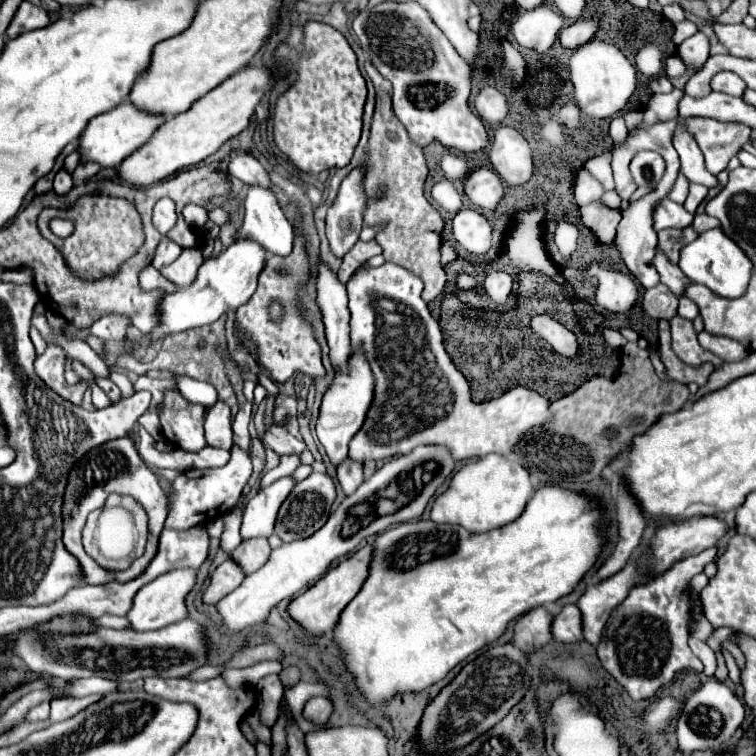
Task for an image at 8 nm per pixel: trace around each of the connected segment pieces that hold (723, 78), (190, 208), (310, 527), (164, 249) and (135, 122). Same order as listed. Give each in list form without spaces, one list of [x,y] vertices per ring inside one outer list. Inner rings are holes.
[[[721,71],[711,79],[711,89],[733,95],[733,97],[741,97],[747,87],[745,87],[745,81],[739,75],[733,75],[729,71]]]
[[[187,205],[183,209],[183,217],[193,227],[203,227],[207,223],[207,219],[209,219],[207,217],[207,211],[203,207],[197,207],[197,205]]]
[[[311,473],[307,479],[299,481],[295,489],[289,493],[289,497],[283,501],[277,523],[275,523],[275,533],[287,543],[293,539],[303,539],[313,535],[313,531],[321,529],[331,513],[331,505],[335,501],[335,483],[327,473]]]
[[[163,239],[161,245],[157,247],[157,255],[155,255],[153,267],[155,267],[155,269],[161,269],[161,267],[165,267],[165,265],[171,265],[179,255],[181,255],[181,247],[169,243],[169,239]]]
[[[123,101],[115,109],[101,113],[91,119],[87,129],[81,135],[79,151],[81,151],[81,161],[89,159],[99,163],[101,167],[119,167],[129,155],[133,155],[137,149],[141,149],[151,135],[167,121],[165,115],[153,115],[143,109],[137,109],[131,101]]]

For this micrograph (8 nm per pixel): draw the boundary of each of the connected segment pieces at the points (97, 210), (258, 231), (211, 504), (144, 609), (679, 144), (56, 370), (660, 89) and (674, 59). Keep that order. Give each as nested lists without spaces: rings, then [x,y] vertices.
[[[103,193],[83,195],[75,201],[75,205],[65,209],[65,217],[69,217],[77,223],[73,235],[69,235],[67,239],[57,239],[49,231],[49,207],[45,207],[39,213],[37,225],[39,225],[41,235],[59,249],[59,253],[63,255],[71,273],[85,281],[97,281],[103,277],[117,275],[119,267],[129,257],[133,257],[145,243],[145,233],[143,233],[143,223],[141,223],[139,211],[135,209],[135,205],[131,201],[121,199],[121,197],[109,197]]]
[[[251,185],[245,201],[245,223],[241,225],[237,239],[253,237],[269,253],[287,257],[293,251],[293,225],[283,215],[273,193],[265,187]]]
[[[233,445],[231,447],[231,461],[225,467],[219,469],[189,469],[177,475],[177,479],[173,481],[173,493],[171,493],[171,507],[169,507],[169,517],[165,527],[173,527],[173,529],[185,529],[185,527],[193,527],[197,523],[205,523],[205,521],[213,521],[217,517],[221,517],[225,511],[233,509],[239,499],[241,499],[241,491],[247,485],[249,477],[251,477],[251,459],[249,453],[243,451],[241,447]]]
[[[173,569],[163,575],[159,575],[155,581],[147,583],[137,591],[133,597],[133,607],[127,613],[127,619],[131,621],[133,631],[151,631],[151,629],[161,629],[171,623],[183,621],[187,617],[187,607],[185,607],[185,597],[187,593],[195,587],[197,581],[197,569]]]
[[[679,123],[673,133],[673,147],[677,149],[677,153],[681,157],[681,171],[687,175],[687,179],[691,183],[701,183],[705,187],[717,185],[717,177],[709,175],[709,171],[705,171],[703,153],[699,149],[695,137],[689,135],[689,131],[683,123]]]
[[[49,343],[45,353],[37,357],[35,371],[55,393],[59,393],[67,401],[79,405],[83,399],[83,393],[87,389],[87,383],[69,385],[65,381],[65,375],[63,375],[65,373],[65,361],[67,361],[67,353],[63,351],[63,347],[59,347],[57,343]]]
[[[659,75],[659,77],[655,77],[655,79],[649,81],[649,89],[653,93],[671,93],[673,85],[669,83],[669,79],[665,75]]]
[[[676,55],[668,57],[664,65],[666,65],[665,73],[667,73],[667,77],[679,77],[685,71],[685,64]]]

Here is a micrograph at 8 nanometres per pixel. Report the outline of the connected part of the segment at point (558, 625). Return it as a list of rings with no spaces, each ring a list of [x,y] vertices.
[[[567,605],[557,613],[553,621],[553,639],[563,643],[577,643],[583,641],[583,627],[581,627],[581,611],[577,605]]]

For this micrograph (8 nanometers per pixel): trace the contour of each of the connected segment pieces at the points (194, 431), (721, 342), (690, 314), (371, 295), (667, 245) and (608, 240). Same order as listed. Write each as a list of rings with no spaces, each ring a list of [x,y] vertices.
[[[165,391],[165,401],[159,409],[159,419],[163,435],[175,447],[185,451],[201,451],[207,445],[203,435],[203,415],[203,405],[189,403],[177,391]]]
[[[707,331],[699,333],[699,345],[711,353],[715,353],[717,357],[721,357],[723,361],[739,361],[747,355],[747,349],[741,347],[741,343],[729,339],[729,337],[715,337]]]
[[[687,297],[679,299],[679,315],[685,317],[685,319],[695,319],[699,315],[697,305],[691,299],[687,299]]]
[[[385,263],[381,267],[361,265],[359,271],[353,273],[347,281],[347,293],[351,311],[351,345],[365,347],[373,375],[377,377],[375,399],[371,403],[369,415],[361,431],[349,443],[351,459],[379,461],[391,455],[405,455],[407,451],[413,451],[413,447],[429,443],[445,443],[457,461],[485,457],[489,453],[511,457],[525,431],[533,429],[535,425],[545,425],[553,417],[549,411],[551,401],[527,387],[513,387],[497,399],[487,403],[473,403],[469,383],[449,359],[439,323],[431,317],[427,303],[421,299],[421,287],[403,267],[397,267],[395,263]]]
[[[685,227],[685,229],[661,229],[659,231],[659,247],[665,249],[665,255],[669,257],[671,263],[679,261],[679,251],[691,243],[693,239],[697,239],[697,233],[693,227]]]
[[[599,201],[581,207],[583,225],[597,231],[599,245],[611,245],[615,239],[615,227],[621,219],[621,213],[615,209],[603,207]]]

